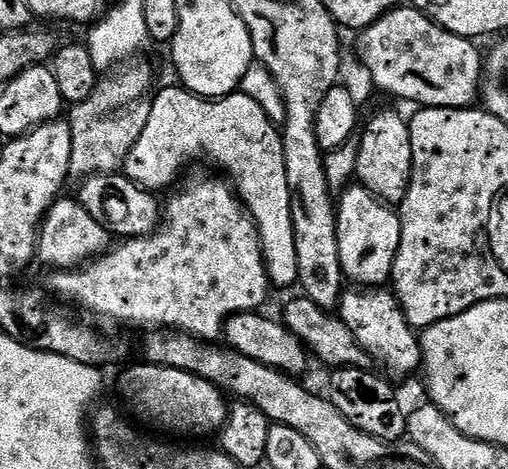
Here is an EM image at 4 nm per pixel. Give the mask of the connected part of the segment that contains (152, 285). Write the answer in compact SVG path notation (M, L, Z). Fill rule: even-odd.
M204 172L190 176L179 185L180 192L173 191L173 196L163 201L162 227L159 230L150 236L125 239L116 244L117 248L115 245L103 256L81 267L53 271L46 285L47 291L59 297L65 305L77 304L92 316L113 320L128 328L179 330L209 342L221 339L224 326L232 316L263 309L260 307L268 300L270 281L252 215L227 179L219 175L207 176Z

